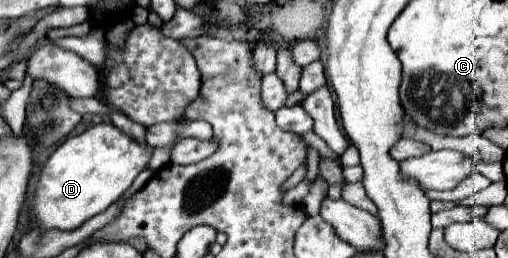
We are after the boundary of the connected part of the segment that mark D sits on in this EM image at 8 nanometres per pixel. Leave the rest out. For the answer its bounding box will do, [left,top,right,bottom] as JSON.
[30,123,154,231]

